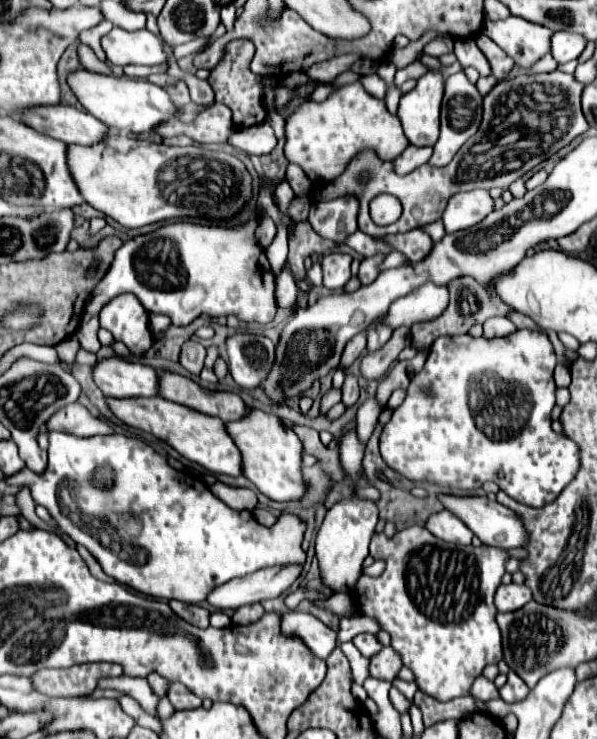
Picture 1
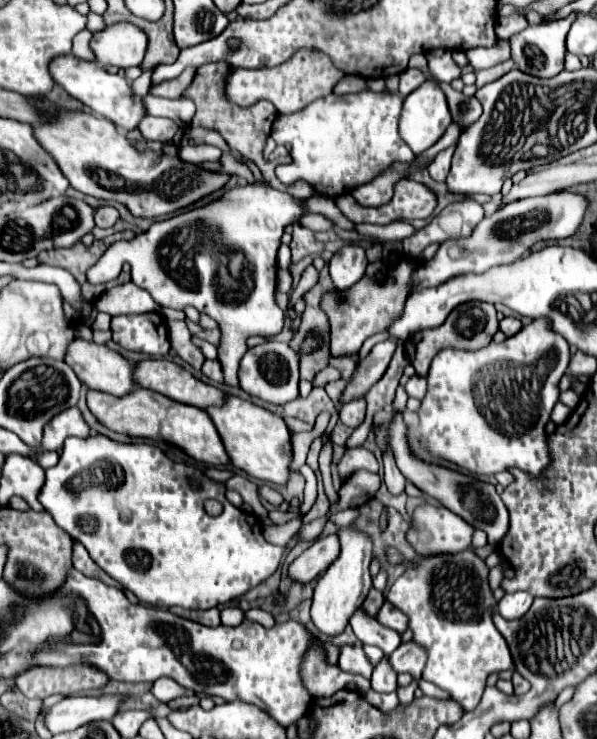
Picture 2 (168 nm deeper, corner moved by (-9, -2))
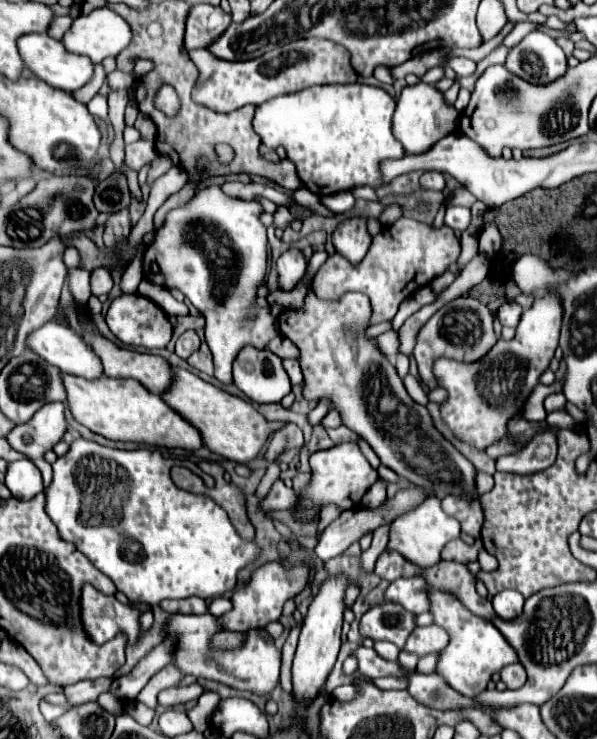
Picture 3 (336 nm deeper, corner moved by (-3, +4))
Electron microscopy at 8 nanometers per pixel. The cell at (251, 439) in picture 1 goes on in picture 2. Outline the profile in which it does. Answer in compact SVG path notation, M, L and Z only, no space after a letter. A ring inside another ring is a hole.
M226 395L224 403L220 407L208 407L204 409L212 423L218 429L218 435L226 447L226 453L230 457L230 463L248 475L272 483L286 483L288 481L288 465L292 461L292 449L290 449L290 431L282 417L250 403L234 395Z

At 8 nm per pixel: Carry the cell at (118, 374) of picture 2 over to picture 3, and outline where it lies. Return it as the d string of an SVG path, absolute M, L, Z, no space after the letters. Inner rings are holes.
M58 321L46 323L28 337L28 345L42 359L56 365L62 373L84 379L104 377L100 357L88 347L86 339Z

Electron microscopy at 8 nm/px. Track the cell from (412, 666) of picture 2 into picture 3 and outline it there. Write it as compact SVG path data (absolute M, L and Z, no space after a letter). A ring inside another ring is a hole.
M438 625L416 627L408 637L404 651L414 653L418 657L426 657L430 653L438 653L448 645L448 633Z

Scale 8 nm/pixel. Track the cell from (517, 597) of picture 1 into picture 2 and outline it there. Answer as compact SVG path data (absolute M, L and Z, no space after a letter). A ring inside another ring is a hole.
M516 591L516 593L508 593L500 599L498 603L498 613L504 619L520 619L532 605L532 595L526 591Z

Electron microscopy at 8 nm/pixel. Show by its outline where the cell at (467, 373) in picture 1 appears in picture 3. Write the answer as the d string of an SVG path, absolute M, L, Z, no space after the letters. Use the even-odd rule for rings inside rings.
M546 295L542 299L536 299L532 307L524 309L522 319L516 327L514 339L498 341L482 359L466 363L466 361L454 361L448 357L438 357L434 361L434 365L432 365L434 377L436 377L438 385L448 391L448 399L440 405L440 415L456 439L460 439L462 443L466 443L478 451L484 451L490 445L494 445L506 437L508 421L522 417L528 397L532 395L534 387L540 383L540 375L550 367L550 361L554 359L554 351L558 347L560 323L562 323L562 305L556 301L554 295Z

